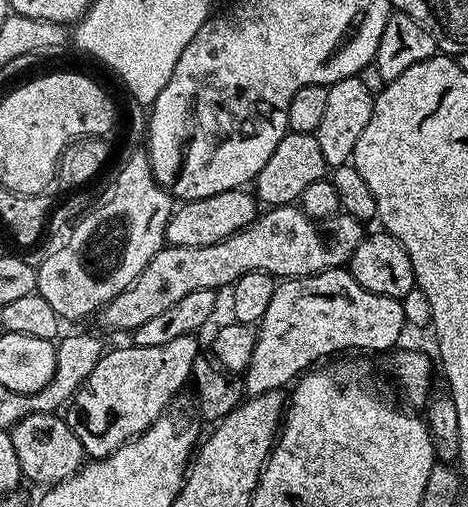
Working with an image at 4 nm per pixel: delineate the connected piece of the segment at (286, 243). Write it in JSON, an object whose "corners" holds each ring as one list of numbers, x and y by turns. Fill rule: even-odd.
{"corners":[[296,205,274,207,265,212,246,229,218,241,218,245,164,246,129,287,100,308,101,325,112,331,134,332,138,325,170,309,170,305,182,301,182,297,198,289,231,288,246,273,264,271,285,280,343,268,366,234,365,224,343,213,319,223]]}

